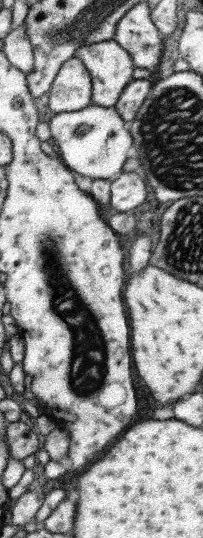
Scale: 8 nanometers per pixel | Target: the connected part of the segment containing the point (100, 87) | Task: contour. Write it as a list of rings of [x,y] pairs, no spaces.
[[[113,39],[92,43],[91,45],[80,47],[75,51],[75,57],[81,59],[83,66],[87,69],[91,77],[90,104],[101,107],[111,107],[117,101],[119,92],[124,85],[132,81],[132,65],[129,54]]]

